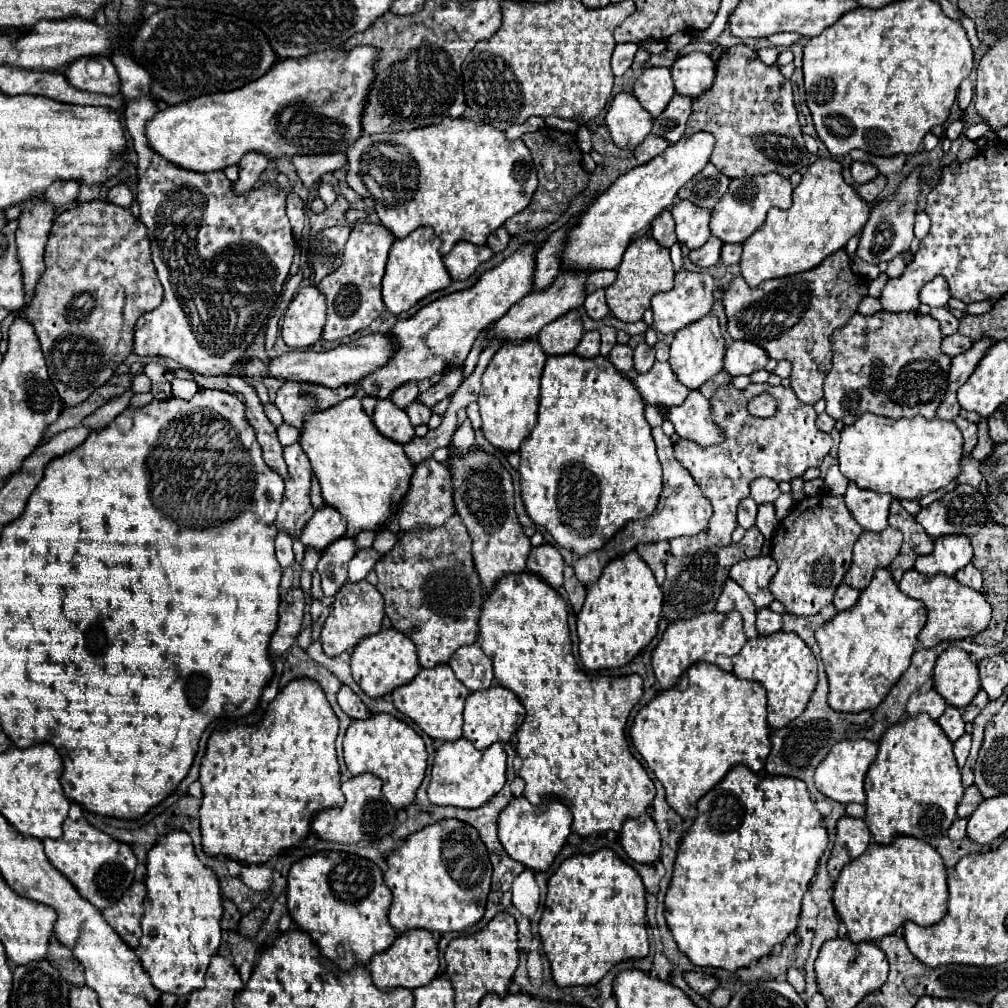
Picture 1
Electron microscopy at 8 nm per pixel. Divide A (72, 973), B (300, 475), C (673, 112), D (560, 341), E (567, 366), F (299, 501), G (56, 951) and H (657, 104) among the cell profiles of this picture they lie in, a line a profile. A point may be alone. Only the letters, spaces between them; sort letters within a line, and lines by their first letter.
A G
B F
C
D
E
H

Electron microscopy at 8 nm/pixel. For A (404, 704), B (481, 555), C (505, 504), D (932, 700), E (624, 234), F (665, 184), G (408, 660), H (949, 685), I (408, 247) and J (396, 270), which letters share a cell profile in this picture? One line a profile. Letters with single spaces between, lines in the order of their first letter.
A
B C
D
E F
G
H
I J

